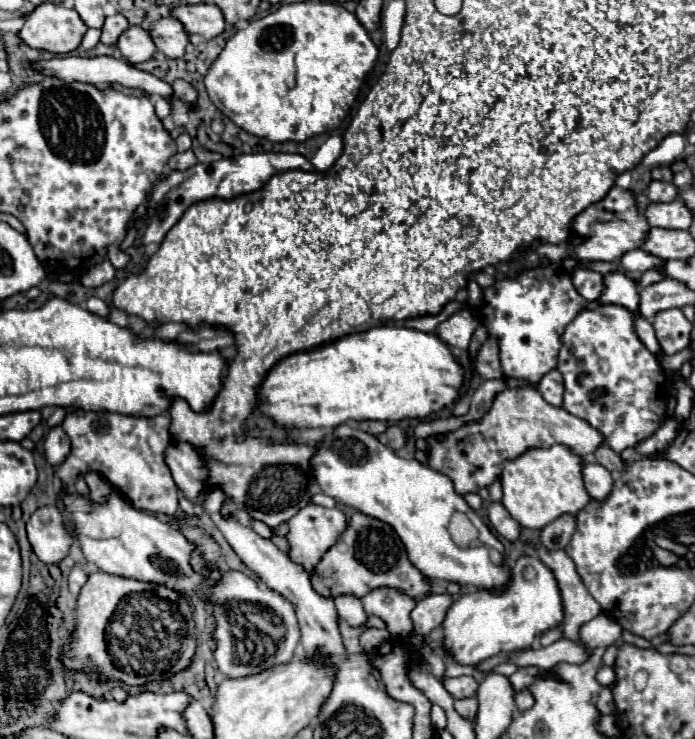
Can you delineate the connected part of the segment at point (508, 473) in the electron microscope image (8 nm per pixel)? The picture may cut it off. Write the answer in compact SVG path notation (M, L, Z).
M563 444L549 448L529 448L515 460L503 462L501 486L503 506L525 528L543 528L561 514L577 514L591 496L583 486L583 458Z

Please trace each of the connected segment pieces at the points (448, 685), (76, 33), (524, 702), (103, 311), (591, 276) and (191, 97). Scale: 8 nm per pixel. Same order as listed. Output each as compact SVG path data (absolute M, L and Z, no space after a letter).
M457 676L457 678L445 678L443 686L453 698L469 698L475 696L479 682L473 676Z
M43 2L25 16L25 26L19 32L19 38L31 48L47 50L51 54L67 54L79 48L85 32L87 26L75 10Z
M529 690L517 692L517 694L515 694L515 704L517 704L517 710L519 710L519 712L529 710L529 708L533 706L533 696L531 696L531 692L529 692Z
M91 296L89 300L87 300L87 310L89 312L93 312L93 314L97 314L97 316L109 316L109 306L103 302L103 300L99 300L99 298L95 298L95 296Z
M575 268L571 278L573 278L577 292L585 300L589 300L589 302L599 300L599 292L603 292L603 274L589 270L589 268Z
M175 80L171 86L175 90L175 98L185 100L185 102L195 102L197 100L197 88L193 84L189 84L187 80Z

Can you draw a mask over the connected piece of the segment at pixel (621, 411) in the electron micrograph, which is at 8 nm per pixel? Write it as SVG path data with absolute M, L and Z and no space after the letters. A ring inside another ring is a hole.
M597 304L579 312L563 334L557 366L565 384L563 408L599 430L605 444L617 454L655 434L663 422L669 392L667 376L657 356L635 334L633 320L627 308L615 304Z

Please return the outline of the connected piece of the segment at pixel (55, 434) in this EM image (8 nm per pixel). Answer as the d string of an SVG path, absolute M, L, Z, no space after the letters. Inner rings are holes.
M55 426L55 428L49 430L43 446L45 446L45 458L53 466L59 466L67 458L69 450L71 450L69 436L63 432L61 426Z

